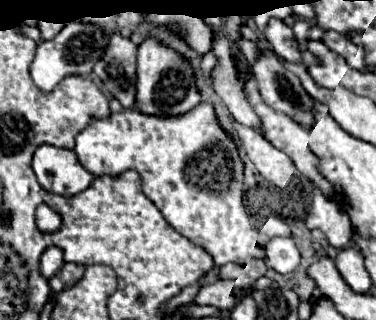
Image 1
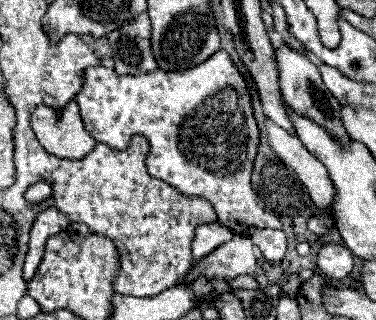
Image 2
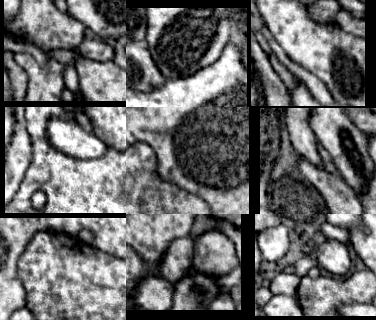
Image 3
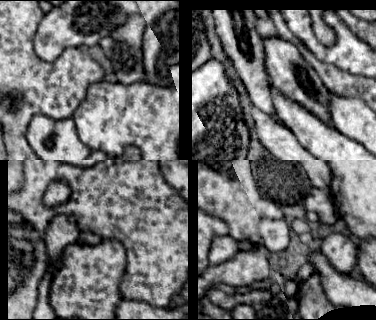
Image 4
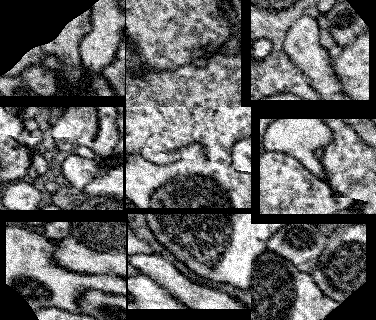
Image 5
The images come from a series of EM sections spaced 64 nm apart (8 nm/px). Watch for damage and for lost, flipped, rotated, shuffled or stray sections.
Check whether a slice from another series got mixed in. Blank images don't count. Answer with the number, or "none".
none

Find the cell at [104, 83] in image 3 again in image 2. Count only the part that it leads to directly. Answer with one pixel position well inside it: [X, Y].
[203, 136]

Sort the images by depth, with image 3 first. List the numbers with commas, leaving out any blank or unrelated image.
3, 5, 2, 4, 1

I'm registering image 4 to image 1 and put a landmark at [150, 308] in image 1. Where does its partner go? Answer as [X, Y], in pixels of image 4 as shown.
[158, 282]

